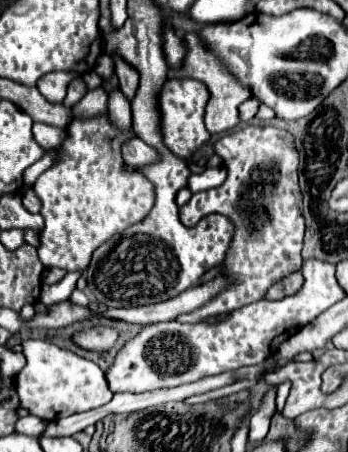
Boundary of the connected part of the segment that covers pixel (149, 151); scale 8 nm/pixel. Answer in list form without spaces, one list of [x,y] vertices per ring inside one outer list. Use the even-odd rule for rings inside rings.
[[[131,139],[127,145],[123,145],[123,159],[131,167],[147,167],[151,163],[157,163],[161,155],[143,139]]]

